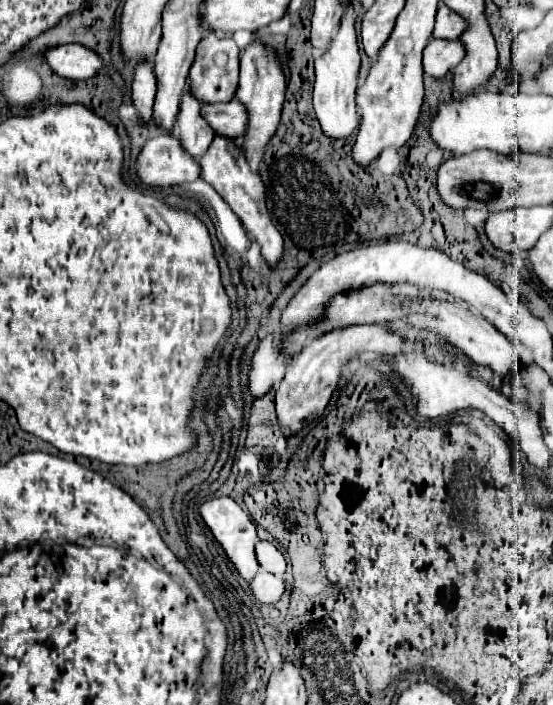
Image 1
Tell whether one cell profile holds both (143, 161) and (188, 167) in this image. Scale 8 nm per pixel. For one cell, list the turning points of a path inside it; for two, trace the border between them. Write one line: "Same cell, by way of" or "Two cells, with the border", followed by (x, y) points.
Same cell, by way of (162, 162)

